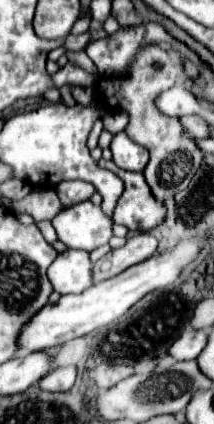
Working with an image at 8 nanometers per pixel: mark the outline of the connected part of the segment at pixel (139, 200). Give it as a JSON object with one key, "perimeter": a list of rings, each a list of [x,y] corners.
{"perimeter":[[[100,160],[98,166],[112,170],[124,180],[124,192],[118,198],[112,218],[116,224],[124,224],[128,230],[148,232],[164,222],[166,206],[152,196],[150,186],[146,184],[142,172],[120,170],[116,168],[114,162],[106,162],[106,160]]]}

